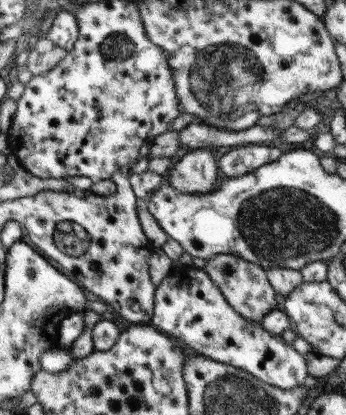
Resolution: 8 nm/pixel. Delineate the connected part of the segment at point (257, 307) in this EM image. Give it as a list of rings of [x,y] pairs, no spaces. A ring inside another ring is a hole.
[[[218,253],[210,261],[206,261],[202,270],[208,274],[210,280],[214,281],[216,287],[222,290],[222,295],[224,299],[228,300],[228,304],[236,310],[236,313],[246,317],[246,320],[261,324],[262,318],[270,310],[278,309],[277,293],[268,281],[265,270],[258,265],[254,265],[246,259],[240,259],[238,255],[232,255],[232,253]]]

